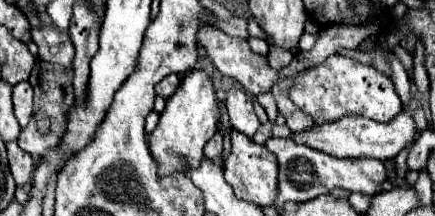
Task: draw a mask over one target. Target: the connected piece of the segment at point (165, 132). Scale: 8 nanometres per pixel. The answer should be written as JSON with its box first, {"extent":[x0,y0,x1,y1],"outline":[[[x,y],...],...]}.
{"extent":[148,71,220,175],"outline":[[[204,71],[186,73],[180,87],[174,91],[172,97],[168,97],[158,127],[148,137],[150,153],[158,163],[160,175],[176,173],[180,171],[180,165],[200,165],[206,141],[218,131],[218,119],[220,119],[220,101],[212,77]]]}

